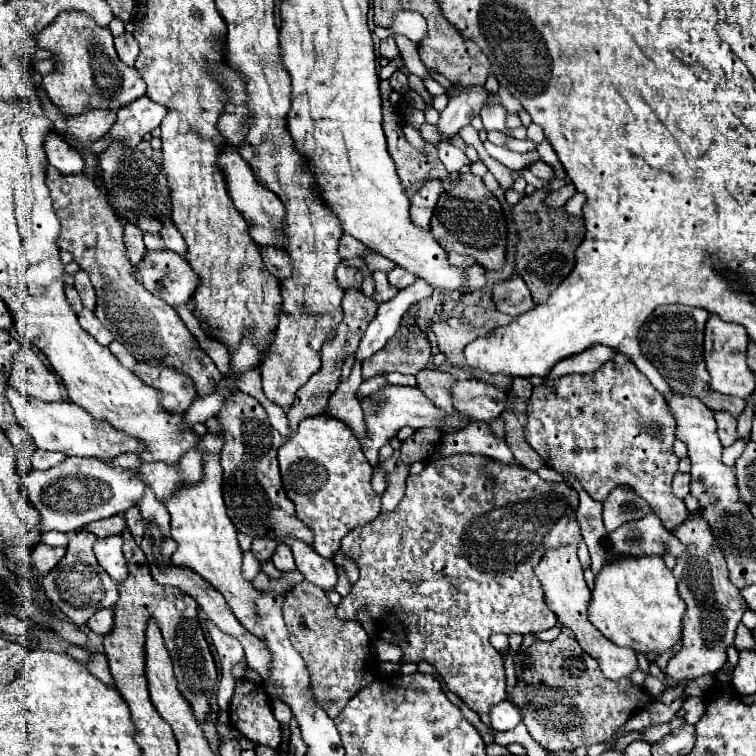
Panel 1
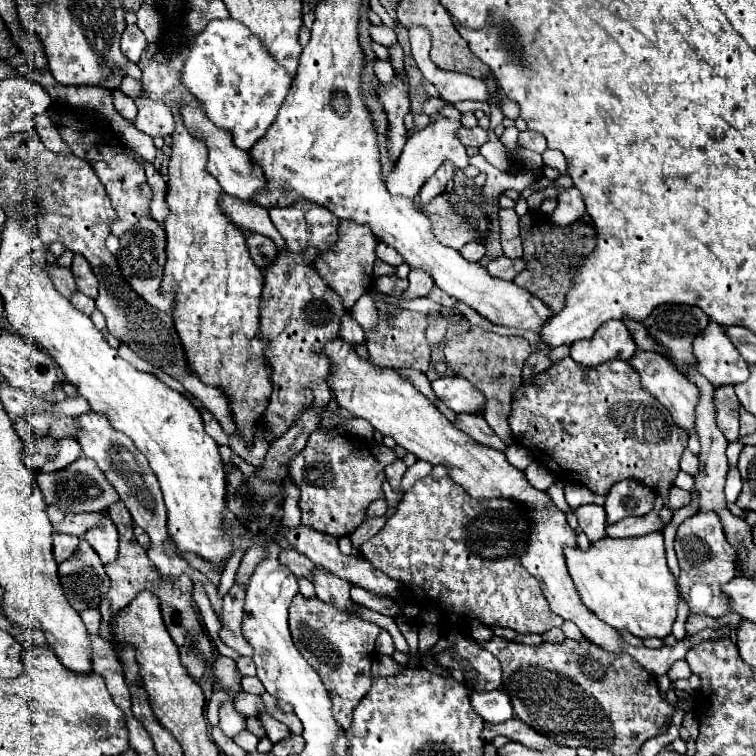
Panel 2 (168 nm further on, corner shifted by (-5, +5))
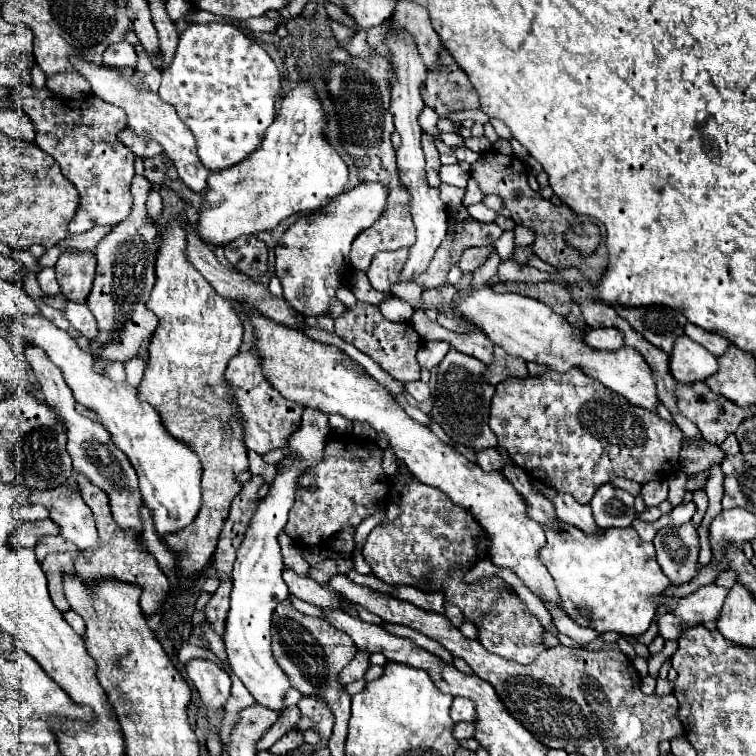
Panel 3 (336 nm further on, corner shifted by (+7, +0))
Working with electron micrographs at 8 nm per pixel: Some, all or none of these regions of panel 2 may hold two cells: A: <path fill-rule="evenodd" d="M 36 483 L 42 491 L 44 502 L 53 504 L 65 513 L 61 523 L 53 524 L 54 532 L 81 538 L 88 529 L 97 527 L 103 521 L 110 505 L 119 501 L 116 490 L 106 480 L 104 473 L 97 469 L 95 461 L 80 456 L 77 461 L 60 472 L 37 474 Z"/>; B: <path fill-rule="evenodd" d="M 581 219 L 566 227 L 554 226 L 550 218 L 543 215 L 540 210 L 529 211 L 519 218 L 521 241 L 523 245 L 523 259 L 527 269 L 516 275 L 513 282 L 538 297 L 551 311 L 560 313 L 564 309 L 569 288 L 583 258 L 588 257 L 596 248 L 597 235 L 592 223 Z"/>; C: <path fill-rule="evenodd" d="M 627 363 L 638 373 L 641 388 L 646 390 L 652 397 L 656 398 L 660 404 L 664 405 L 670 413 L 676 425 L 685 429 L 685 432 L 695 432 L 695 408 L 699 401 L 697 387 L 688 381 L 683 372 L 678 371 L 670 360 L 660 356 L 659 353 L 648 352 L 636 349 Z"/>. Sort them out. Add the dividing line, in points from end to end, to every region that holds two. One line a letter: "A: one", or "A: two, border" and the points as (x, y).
A: two, border (102, 512), (76, 512), (65, 515)
B: one
C: one

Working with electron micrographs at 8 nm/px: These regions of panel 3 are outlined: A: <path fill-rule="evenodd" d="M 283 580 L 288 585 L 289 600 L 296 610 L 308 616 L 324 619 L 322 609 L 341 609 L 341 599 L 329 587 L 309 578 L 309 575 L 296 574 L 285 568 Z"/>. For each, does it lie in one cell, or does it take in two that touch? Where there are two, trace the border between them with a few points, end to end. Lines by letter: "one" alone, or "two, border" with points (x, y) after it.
A: two, border (291, 595), (300, 597), (321, 609)

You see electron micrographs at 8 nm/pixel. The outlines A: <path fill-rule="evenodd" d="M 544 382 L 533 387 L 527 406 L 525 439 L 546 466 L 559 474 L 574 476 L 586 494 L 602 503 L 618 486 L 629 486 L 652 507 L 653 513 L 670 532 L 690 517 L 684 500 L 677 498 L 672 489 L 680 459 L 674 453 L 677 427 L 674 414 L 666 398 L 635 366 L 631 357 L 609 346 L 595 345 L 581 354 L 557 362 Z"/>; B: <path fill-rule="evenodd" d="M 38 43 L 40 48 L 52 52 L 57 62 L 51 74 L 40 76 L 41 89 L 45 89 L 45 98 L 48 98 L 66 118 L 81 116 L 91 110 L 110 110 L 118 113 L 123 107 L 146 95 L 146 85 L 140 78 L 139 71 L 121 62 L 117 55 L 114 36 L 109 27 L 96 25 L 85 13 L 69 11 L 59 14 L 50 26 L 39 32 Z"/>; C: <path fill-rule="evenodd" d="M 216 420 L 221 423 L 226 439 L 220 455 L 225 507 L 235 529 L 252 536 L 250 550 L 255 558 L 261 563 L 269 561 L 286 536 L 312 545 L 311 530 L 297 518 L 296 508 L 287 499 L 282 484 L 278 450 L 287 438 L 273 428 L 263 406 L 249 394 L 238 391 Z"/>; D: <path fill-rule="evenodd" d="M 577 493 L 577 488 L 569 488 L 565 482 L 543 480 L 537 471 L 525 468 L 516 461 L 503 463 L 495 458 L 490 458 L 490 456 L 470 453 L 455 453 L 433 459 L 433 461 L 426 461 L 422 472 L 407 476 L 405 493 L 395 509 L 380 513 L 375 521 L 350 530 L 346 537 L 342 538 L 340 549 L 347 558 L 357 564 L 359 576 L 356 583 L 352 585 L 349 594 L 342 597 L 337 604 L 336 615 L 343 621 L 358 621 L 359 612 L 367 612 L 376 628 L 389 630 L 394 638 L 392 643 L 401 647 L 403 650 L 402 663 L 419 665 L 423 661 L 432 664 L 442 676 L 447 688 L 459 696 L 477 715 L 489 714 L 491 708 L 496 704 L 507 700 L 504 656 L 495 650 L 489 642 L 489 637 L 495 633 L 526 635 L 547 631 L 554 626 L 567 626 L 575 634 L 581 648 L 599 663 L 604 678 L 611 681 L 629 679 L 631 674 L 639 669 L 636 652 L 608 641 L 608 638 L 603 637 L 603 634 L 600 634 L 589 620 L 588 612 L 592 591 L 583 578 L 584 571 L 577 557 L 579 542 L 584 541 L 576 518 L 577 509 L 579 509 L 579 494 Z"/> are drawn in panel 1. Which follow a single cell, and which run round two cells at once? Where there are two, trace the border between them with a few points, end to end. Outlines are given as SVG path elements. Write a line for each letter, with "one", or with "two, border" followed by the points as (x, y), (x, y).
A: two, border (616, 352), (597, 369), (581, 374), (569, 373), (552, 384), (545, 383)
B: one
C: two, border (253, 539), (257, 536), (266, 536), (274, 538), (278, 542)
D: two, border (577, 546), (567, 544), (551, 549), (533, 570), (541, 584), (544, 602), (559, 624)

